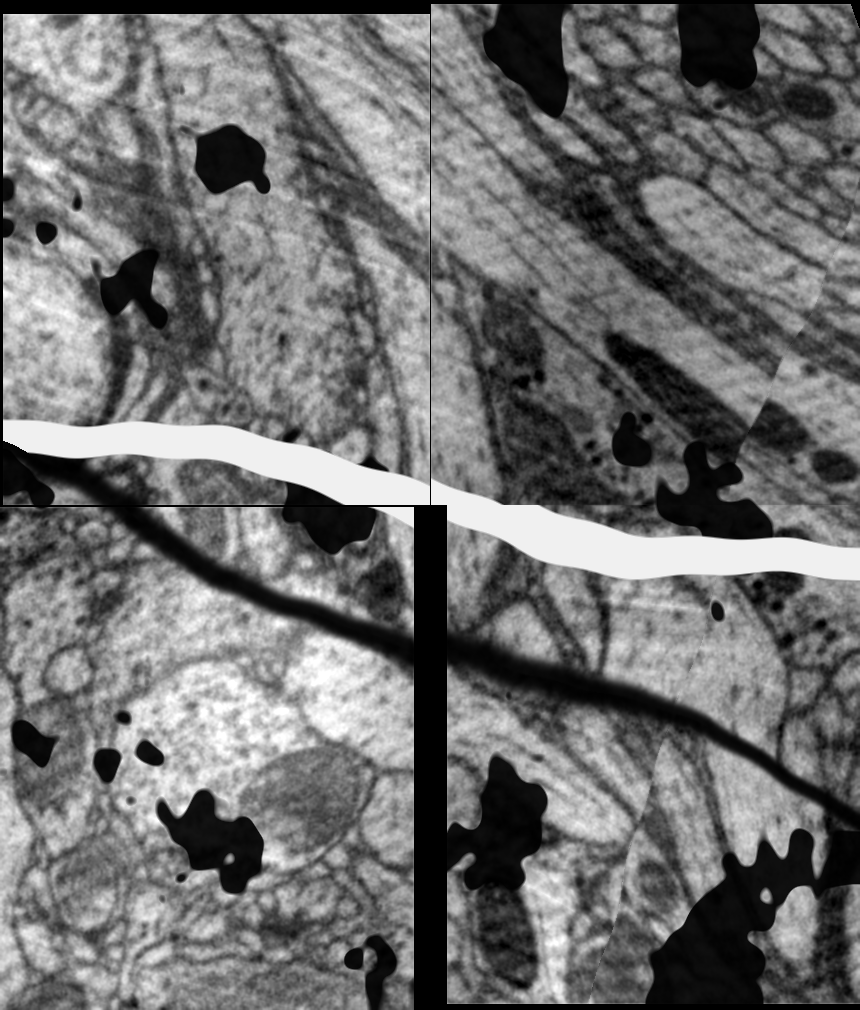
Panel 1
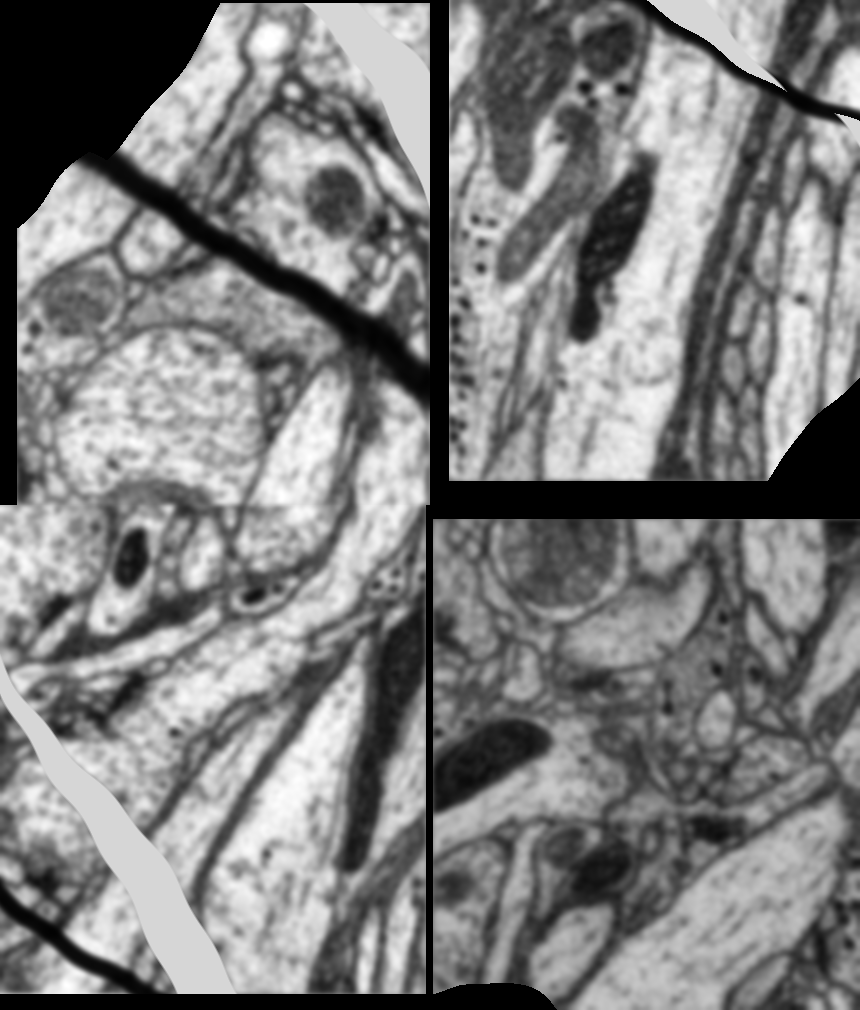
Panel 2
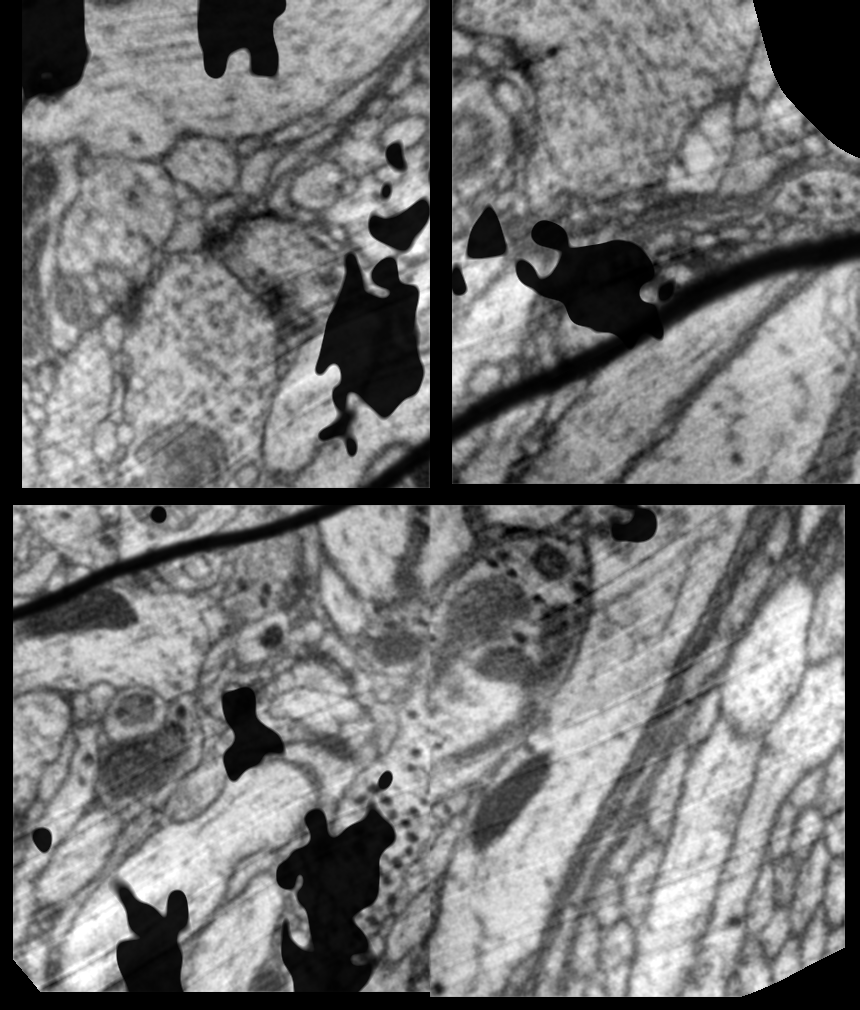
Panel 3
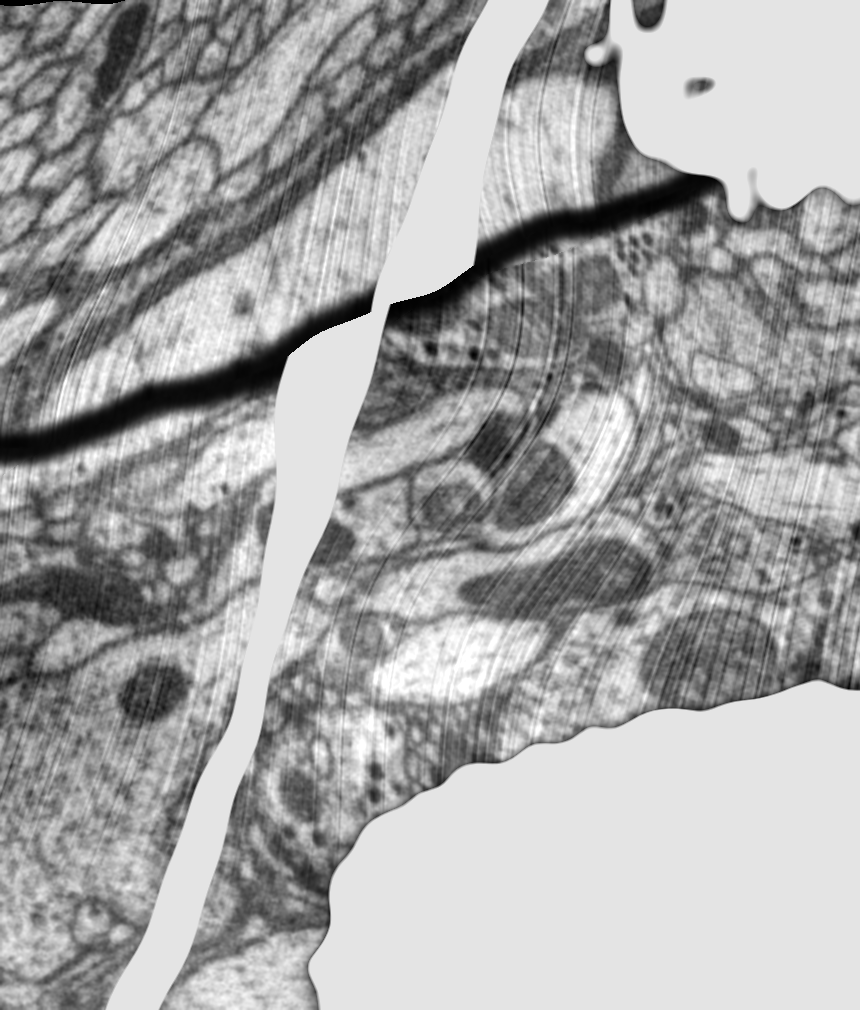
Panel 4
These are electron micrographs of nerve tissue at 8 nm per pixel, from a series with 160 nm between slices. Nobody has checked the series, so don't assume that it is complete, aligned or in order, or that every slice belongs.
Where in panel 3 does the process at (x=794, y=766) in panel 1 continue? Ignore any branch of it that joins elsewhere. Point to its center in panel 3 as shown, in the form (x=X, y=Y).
(x=244, y=870)

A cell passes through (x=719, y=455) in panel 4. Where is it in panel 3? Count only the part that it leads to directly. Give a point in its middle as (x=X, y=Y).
(x=117, y=634)

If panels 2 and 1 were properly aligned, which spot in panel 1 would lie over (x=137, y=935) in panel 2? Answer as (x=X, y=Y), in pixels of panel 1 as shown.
(x=421, y=287)

